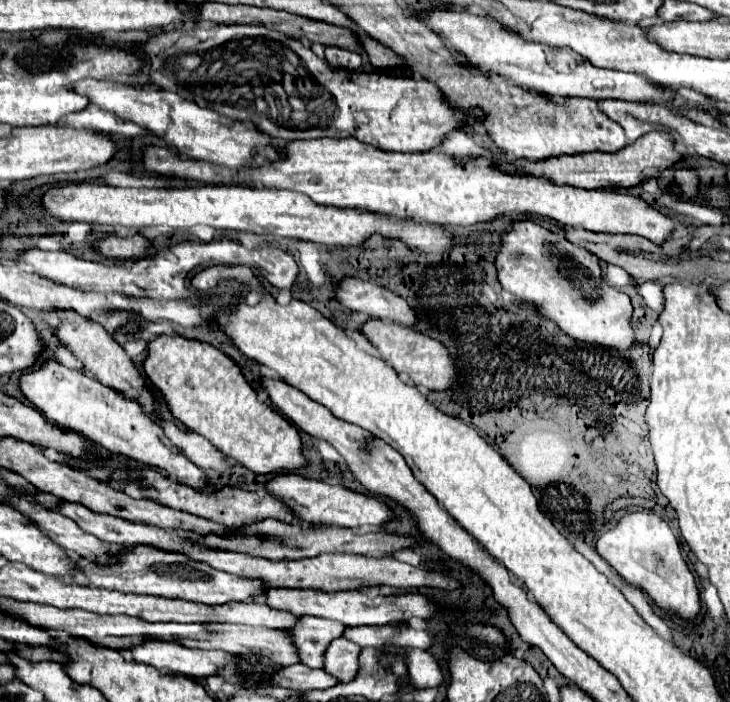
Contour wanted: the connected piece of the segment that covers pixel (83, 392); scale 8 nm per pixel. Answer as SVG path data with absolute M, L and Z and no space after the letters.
M52 358L44 360L38 368L22 372L18 384L22 394L46 416L48 422L76 432L108 452L124 454L142 464L162 468L178 482L186 482L196 490L212 490L204 478L204 472L164 436L156 420L148 418L144 410L140 410L140 402L120 398L120 394L114 394L114 390L108 390L108 386L88 378L84 372L70 370Z

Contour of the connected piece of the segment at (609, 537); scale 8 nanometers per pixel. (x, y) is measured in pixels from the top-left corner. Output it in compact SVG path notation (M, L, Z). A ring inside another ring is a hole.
M626 510L622 514L622 518L616 522L614 528L610 528L608 532L604 532L598 540L596 540L596 552L630 584L640 588L644 594L648 594L650 602L656 604L662 612L674 614L680 620L694 620L700 614L700 590L696 586L694 574L690 572L682 550L680 550L680 542L674 536L674 532L670 530L670 526L656 514L646 512L646 510Z

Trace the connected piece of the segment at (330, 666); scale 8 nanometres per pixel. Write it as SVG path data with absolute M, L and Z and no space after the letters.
M336 638L324 652L324 672L340 682L350 682L358 670L360 646L346 638Z

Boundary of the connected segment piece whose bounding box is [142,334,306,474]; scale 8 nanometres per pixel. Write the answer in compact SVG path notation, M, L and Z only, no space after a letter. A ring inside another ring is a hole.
M158 334L146 346L146 358L142 362L148 382L154 390L162 394L168 410L176 420L180 420L188 430L204 436L212 446L216 446L226 458L236 460L256 474L278 474L290 472L304 466L304 458L300 454L300 434L296 426L292 426L278 410L258 400L258 394L242 376L240 368L218 348L200 340L188 340L184 336L166 336Z

